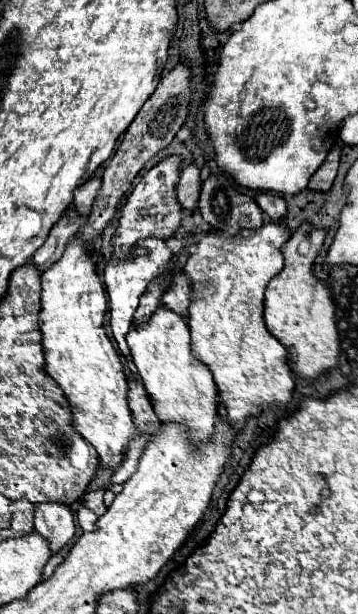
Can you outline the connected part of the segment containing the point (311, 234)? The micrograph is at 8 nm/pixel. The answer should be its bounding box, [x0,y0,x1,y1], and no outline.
[264,225,340,381]

